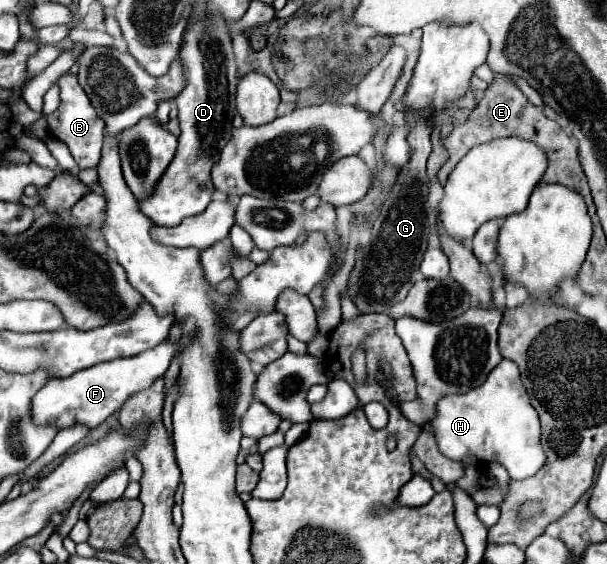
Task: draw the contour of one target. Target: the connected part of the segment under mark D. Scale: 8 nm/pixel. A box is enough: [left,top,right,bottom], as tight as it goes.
[140,18,236,226]

